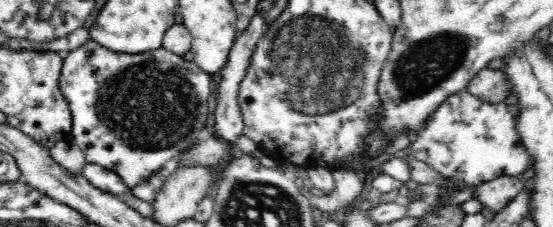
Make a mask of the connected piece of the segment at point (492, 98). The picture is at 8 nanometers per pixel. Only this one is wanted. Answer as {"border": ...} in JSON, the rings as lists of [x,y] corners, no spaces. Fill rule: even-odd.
{"border":[[[481,69],[469,81],[465,89],[472,94],[472,97],[492,105],[504,102],[506,97],[510,95],[510,88],[506,84],[506,76],[500,69]]]}

